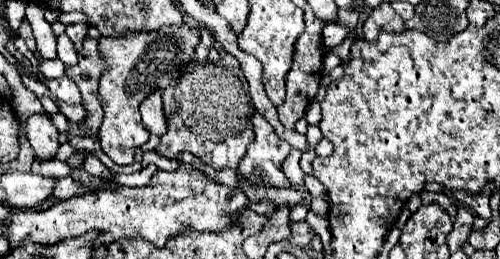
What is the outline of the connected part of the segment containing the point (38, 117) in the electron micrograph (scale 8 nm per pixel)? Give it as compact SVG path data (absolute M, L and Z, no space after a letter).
M35 113L27 119L27 139L41 159L49 159L57 151L57 135L59 131L53 121L49 121L49 115Z

